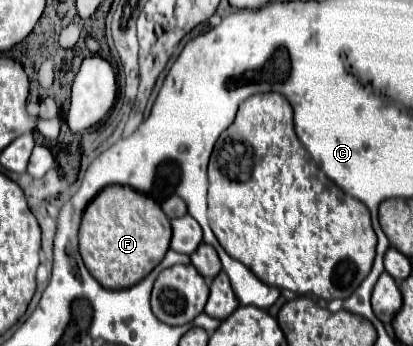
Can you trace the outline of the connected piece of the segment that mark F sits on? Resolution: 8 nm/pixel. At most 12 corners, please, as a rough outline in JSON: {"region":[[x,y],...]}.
{"region":[[110,185],[86,207],[80,255],[106,289],[142,281],[172,227],[148,195]]}

